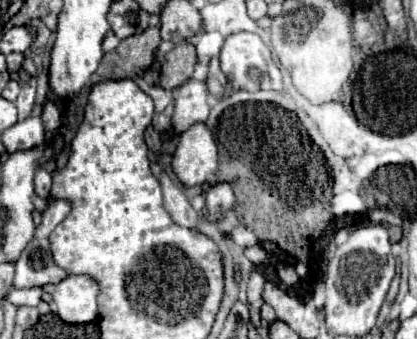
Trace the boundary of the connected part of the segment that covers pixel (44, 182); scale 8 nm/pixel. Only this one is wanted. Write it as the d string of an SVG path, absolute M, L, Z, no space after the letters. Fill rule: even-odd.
M40 168L34 176L34 190L40 198L48 198L50 196L50 186L52 186L52 176L46 168Z

